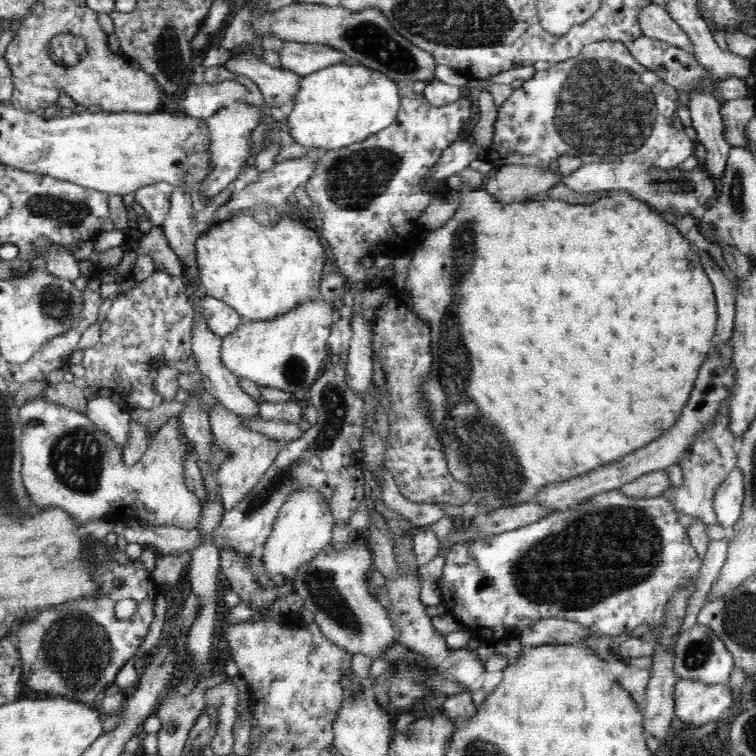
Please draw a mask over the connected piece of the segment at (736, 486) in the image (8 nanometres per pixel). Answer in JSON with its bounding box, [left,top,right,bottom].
[714,466,746,530]

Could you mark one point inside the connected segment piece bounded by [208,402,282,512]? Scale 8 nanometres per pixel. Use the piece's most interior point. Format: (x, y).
(254, 453)

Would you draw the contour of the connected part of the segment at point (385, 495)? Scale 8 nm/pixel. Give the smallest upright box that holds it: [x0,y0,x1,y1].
[374,468,444,526]

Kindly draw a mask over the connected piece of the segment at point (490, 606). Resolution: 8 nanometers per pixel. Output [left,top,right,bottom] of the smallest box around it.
[436,490,702,640]

